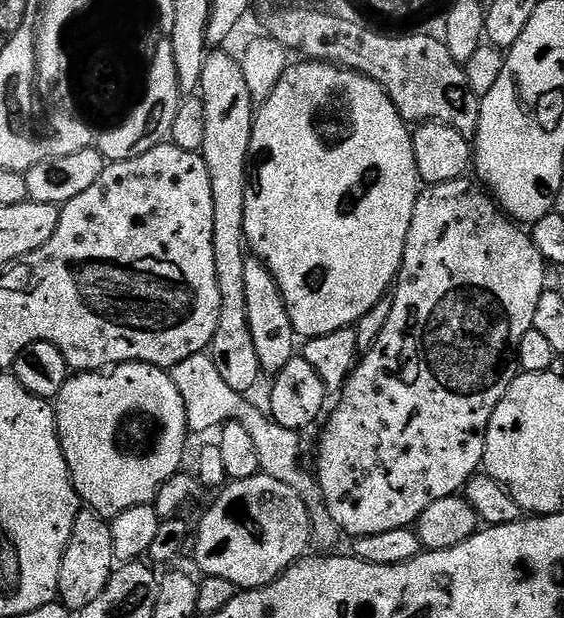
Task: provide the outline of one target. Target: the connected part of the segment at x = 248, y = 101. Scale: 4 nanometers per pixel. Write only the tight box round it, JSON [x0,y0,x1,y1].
[199,53,263,396]

